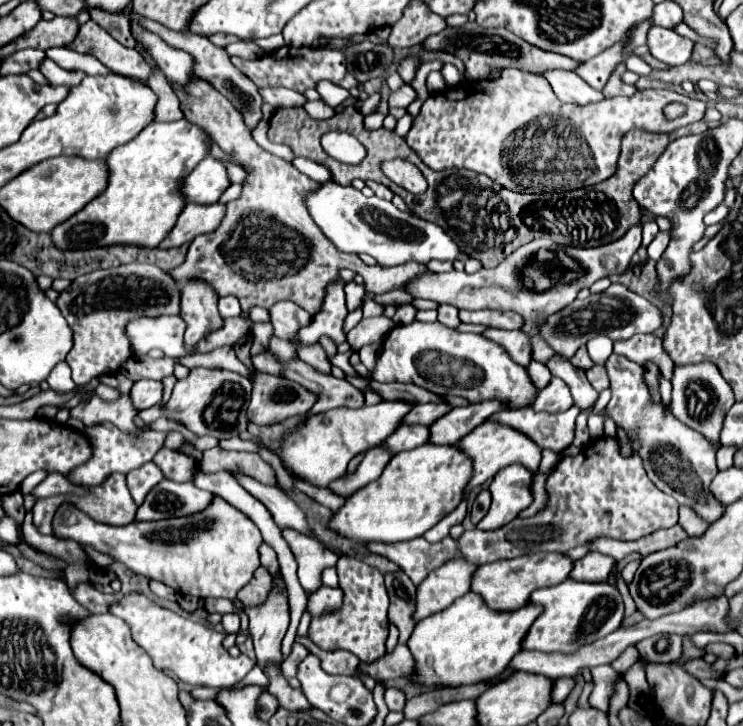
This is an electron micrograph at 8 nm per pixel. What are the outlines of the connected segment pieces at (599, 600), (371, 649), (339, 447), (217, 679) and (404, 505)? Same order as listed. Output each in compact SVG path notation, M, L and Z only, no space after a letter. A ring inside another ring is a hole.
M568 578L562 584L532 592L530 602L544 606L544 612L536 618L528 636L524 638L524 650L572 654L580 646L614 632L624 614L624 600L618 588L608 582L578 582Z
M340 558L338 564L338 580L342 582L344 600L342 606L326 612L322 616L312 618L308 628L308 638L322 650L350 650L362 662L378 660L386 654L386 638L388 638L388 594L384 588L384 576L378 568L368 566L356 558Z
M382 400L374 406L362 406L358 410L352 408L334 408L326 414L316 414L310 416L308 420L304 420L304 424L300 424L294 432L290 432L286 436L286 440L282 442L280 448L280 460L284 460L284 464L290 468L292 474L296 474L298 478L304 478L306 482L314 484L314 486L328 486L332 480L342 478L346 474L348 462L356 456L362 454L378 444L382 444L404 420L404 416L414 408L414 404L408 404L404 400Z
M136 592L125 596L120 602L110 608L110 612L123 619L129 626L133 640L148 654L154 666L162 672L176 674L182 682L192 686L234 686L256 666L254 660L240 654L238 658L232 658L222 642L226 634L216 632L208 624L192 622L188 618L182 618L174 614L168 608L158 606L144 594Z
M422 444L420 448L398 452L382 476L358 492L354 492L346 504L332 516L330 528L348 536L360 544L366 542L402 542L424 536L426 530L436 526L448 512L452 512L462 500L464 490L472 478L472 458L462 452L458 446L440 446L440 444Z

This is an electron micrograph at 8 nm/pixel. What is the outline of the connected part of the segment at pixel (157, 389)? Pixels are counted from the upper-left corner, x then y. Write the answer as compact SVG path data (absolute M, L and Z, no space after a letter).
M138 380L134 382L130 396L136 410L146 410L162 400L162 392L164 384L160 380Z

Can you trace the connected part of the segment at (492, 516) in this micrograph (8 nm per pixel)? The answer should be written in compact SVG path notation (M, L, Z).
M512 464L502 468L490 484L492 504L488 514L478 522L480 530L496 530L518 516L520 510L528 508L534 500L532 496L534 472L522 468L522 464Z

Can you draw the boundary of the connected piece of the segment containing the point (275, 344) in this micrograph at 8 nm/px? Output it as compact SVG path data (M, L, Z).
M272 338L270 350L272 350L280 360L290 360L290 358L296 356L296 348L292 348L292 344L290 344L288 340L280 340L280 338Z

